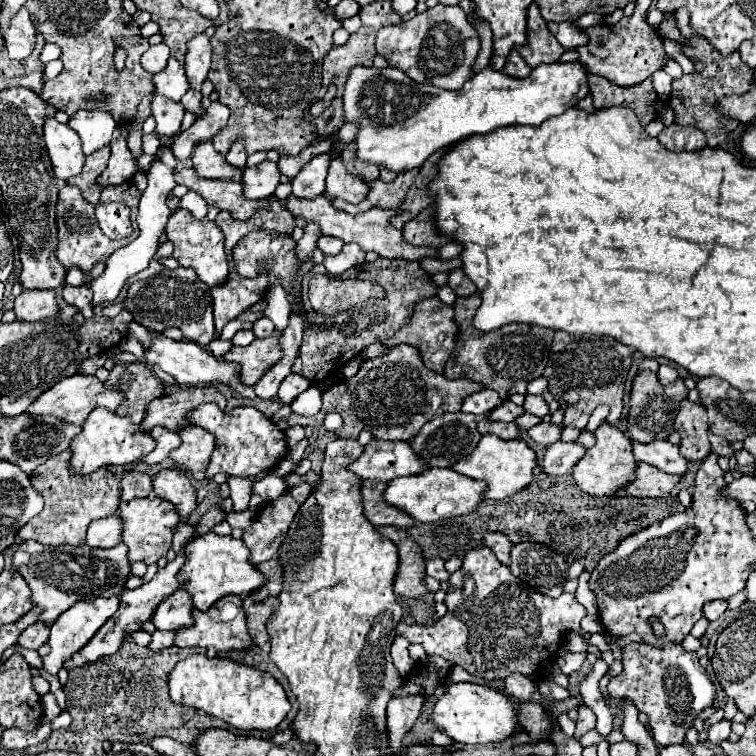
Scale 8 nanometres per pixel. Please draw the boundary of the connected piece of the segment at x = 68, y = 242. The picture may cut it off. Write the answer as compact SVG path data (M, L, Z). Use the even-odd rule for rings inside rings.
M66 184L60 194L58 194L58 204L56 204L56 226L58 226L58 250L56 256L60 260L60 264L70 270L70 268L80 268L82 272L90 272L94 268L96 262L106 262L106 258L120 246L128 244L132 238L138 236L138 230L134 230L132 236L116 242L110 240L102 234L98 220L94 216L94 204L82 200L82 194L76 186Z

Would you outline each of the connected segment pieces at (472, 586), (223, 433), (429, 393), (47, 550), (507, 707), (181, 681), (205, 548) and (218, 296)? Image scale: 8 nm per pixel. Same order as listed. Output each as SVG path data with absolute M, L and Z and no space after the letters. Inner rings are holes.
M488 546L466 552L462 568L450 576L450 588L444 598L448 612L432 626L398 624L398 634L416 642L428 656L440 656L462 666L474 676L500 680L514 672L530 674L542 662L554 660L562 630L578 630L586 608L574 594L548 598L514 578L508 566L502 566Z
M214 402L200 404L194 408L186 420L192 426L200 426L208 430L216 438L216 448L212 452L212 462L206 468L206 478L214 474L228 474L228 476L256 476L262 470L276 468L276 464L286 456L286 442L284 432L268 420L262 412L250 406L236 406L230 412L220 410Z
M396 344L388 348L382 356L364 360L356 376L334 382L322 392L322 412L338 412L344 418L342 436L356 438L362 430L368 430L374 438L382 440L410 440L422 424L444 412L458 412L462 400L482 386L460 378L446 380L442 374L422 366L418 350L406 344Z
M26 540L18 546L18 550L12 556L12 568L20 572L20 576L28 582L30 586L30 602L34 608L40 608L38 618L44 624L52 624L54 618L58 618L58 614L62 614L64 610L68 610L68 606L72 606L78 600L94 600L100 596L110 596L116 594L118 590L126 588L126 576L130 574L130 566L128 566L128 558L126 558L126 546L118 544L110 550L102 550L102 548L88 548L88 546L46 546L40 544L36 540Z
M452 684L442 698L434 704L432 722L438 730L450 736L458 744L498 744L506 740L520 724L516 720L514 704L506 694L490 690L488 686L478 684Z
M192 654L192 656L180 660L174 666L174 670L168 674L168 690L170 690L170 698L176 704L200 708L206 714L216 716L216 718L220 718L220 720L224 720L230 726L240 728L240 730L272 730L290 712L290 702L286 698L286 692L272 674L260 672L254 666L242 664L242 662L232 660L232 658L222 658L222 656L208 658L206 654Z
M208 532L188 542L184 554L186 554L186 562L178 572L178 582L182 584L182 590L190 594L192 604L198 610L208 610L218 598L226 594L246 596L248 592L264 584L260 572L248 562L248 548L244 546L242 540L236 540L232 536L220 536Z
M230 268L228 280L210 290L212 300L214 300L216 332L220 332L222 326L234 320L240 312L260 302L266 286L268 286L268 280L264 276L258 276L256 280L244 280L238 276L234 268Z

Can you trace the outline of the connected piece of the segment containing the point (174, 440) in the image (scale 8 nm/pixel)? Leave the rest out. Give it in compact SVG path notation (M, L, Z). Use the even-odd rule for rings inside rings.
M156 426L154 430L150 430L150 436L154 438L156 448L146 458L142 458L142 462L144 464L160 464L168 456L168 452L174 450L174 446L178 446L178 434Z

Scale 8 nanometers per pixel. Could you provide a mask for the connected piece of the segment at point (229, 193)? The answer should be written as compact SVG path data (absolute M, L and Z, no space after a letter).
M192 168L174 172L174 180L176 180L176 184L184 184L190 190L198 192L206 200L208 206L234 214L236 220L246 220L246 218L250 218L250 214L254 214L256 208L268 206L266 200L242 202L242 198L238 198L238 194L242 194L240 182L234 184L234 182L214 182L214 180L198 178L198 174L194 174Z

